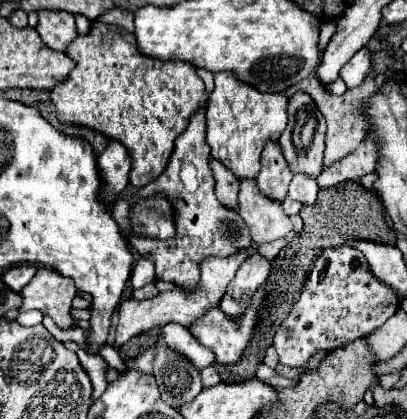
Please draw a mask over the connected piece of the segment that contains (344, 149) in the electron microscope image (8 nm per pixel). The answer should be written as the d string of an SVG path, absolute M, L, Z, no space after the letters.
M369 73L367 79L365 79L359 87L347 89L341 97L331 95L331 93L319 83L319 79L317 79L315 75L311 75L309 79L303 79L301 83L297 83L295 87L291 87L289 91L285 91L287 95L291 95L291 93L295 93L295 91L305 91L305 93L309 93L309 95L315 99L315 103L317 103L319 111L323 113L323 117L327 119L327 132L325 136L325 151L323 158L324 167L328 167L331 163L343 159L347 153L355 151L355 149L363 143L363 139L365 139L365 135L367 135L367 131L365 131L367 125L363 123L363 119L361 119L361 115L359 115L359 103L365 101L365 99L369 99L369 97L375 93L375 89L377 89L375 75Z

